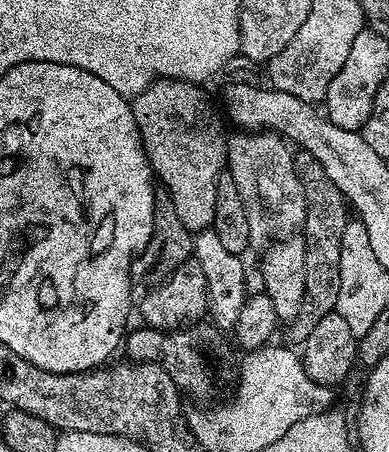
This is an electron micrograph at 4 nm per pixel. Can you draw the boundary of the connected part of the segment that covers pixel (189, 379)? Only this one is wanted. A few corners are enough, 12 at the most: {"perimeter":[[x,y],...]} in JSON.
{"perimeter":[[213,323],[133,329],[124,352],[208,399],[234,352]]}

